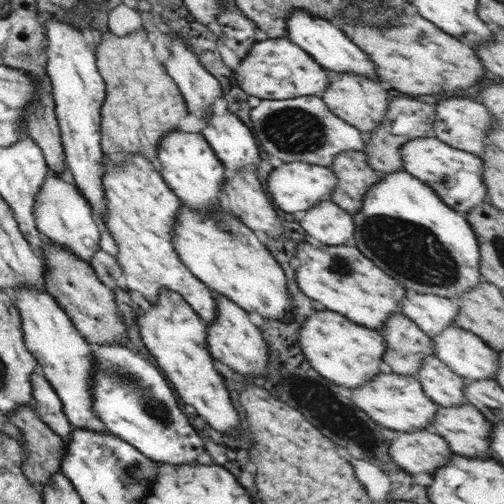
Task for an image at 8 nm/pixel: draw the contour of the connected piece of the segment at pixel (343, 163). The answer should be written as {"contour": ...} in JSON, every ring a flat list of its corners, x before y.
{"contour":[[345,150,338,153,333,158,331,169,338,182,333,188,335,191,331,194,330,200,351,215,361,209,365,192,385,175,382,171,374,170,366,162,363,151]]}

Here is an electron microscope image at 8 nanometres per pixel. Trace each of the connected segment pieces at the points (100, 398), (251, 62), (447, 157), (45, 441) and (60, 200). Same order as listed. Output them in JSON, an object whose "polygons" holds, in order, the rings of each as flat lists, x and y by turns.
{"polygons":[[[91,344,91,348,94,355,94,378,91,387,94,415,104,423,106,430,134,446,153,461,168,462,171,465,196,462,198,454,204,450,204,444,196,434,196,427,178,408,174,389,168,386,167,379,160,373,161,370,146,358,138,356,128,346]],[[270,38,256,42,248,56,240,62,240,66,234,70,238,86,249,94,250,98,262,100,286,100,298,98,298,96,320,97,328,86,328,73,322,70,323,66,316,64,310,54,298,48,286,38]],[[434,136,410,140,400,151,403,169,426,183,452,210,465,214,475,206,488,202,483,162,479,156,448,146]],[[22,406,22,408,14,410,7,418,12,421,12,424,14,424,16,428,19,428,22,433,20,443,27,454,21,466,22,472,24,472,26,479,41,492,44,486,50,484,52,474,61,472,61,460,65,455,67,443,60,435,57,435,44,421,42,421,33,408,29,406]],[[49,168,49,173,35,198,34,206,33,215,37,229,48,239,71,250,77,257,89,264,91,256,100,249,98,246,100,230,94,221,93,208,80,189]]]}

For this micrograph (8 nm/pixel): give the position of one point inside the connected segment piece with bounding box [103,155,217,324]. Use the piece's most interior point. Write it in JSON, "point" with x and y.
{"point":[141,209]}

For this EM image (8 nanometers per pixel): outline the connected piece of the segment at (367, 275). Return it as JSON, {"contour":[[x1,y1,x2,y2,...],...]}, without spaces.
{"contour":[[300,242,296,246,294,254,298,266,296,266,295,279,300,290,314,300,318,300,328,310,335,313,344,314,356,324,380,330,385,325,385,320,392,313,400,313,399,302,406,296,407,289,398,283,389,274,386,274,381,268,378,268,366,255,362,254,355,246,346,245,336,246,313,246,306,242]]}

